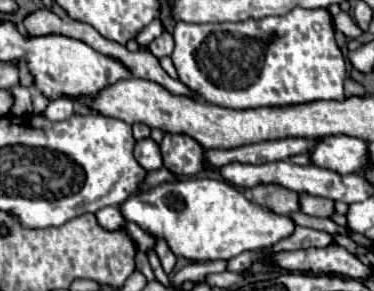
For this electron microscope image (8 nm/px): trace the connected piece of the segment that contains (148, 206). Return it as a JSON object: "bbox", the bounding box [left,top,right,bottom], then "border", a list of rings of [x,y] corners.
{"bbox":[121,179,295,261],"border":[[[189,179],[163,183],[159,187],[131,195],[121,213],[127,221],[139,223],[147,233],[163,237],[177,257],[193,261],[231,259],[249,249],[265,249],[291,237],[295,221],[251,203],[233,185],[217,179]]]}

